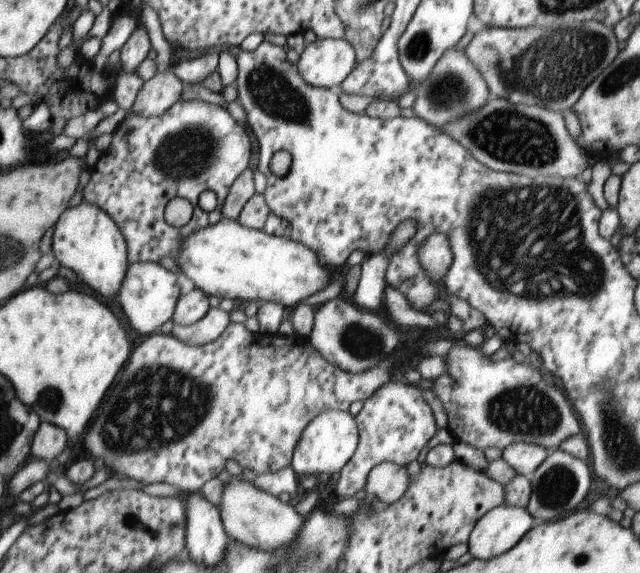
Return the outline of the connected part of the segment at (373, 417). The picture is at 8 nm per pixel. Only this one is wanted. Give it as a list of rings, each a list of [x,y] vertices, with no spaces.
[[[395,381],[378,387],[374,394],[362,403],[361,409],[354,417],[358,424],[357,450],[339,471],[335,483],[339,499],[353,498],[355,493],[366,486],[367,474],[379,463],[393,462],[406,467],[411,461],[417,460],[419,451],[435,433],[434,413],[427,404],[413,385],[403,385]]]

